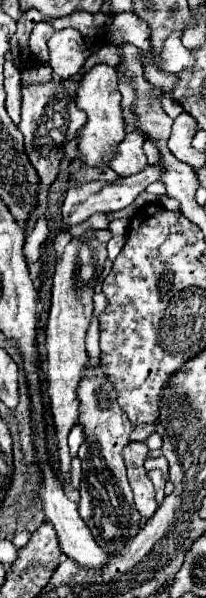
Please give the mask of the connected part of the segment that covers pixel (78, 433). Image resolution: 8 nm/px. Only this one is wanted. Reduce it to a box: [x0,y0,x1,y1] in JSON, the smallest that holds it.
[68,425,84,455]

